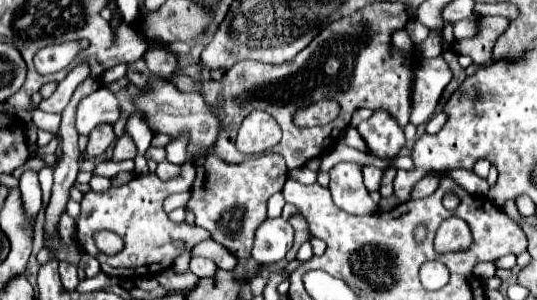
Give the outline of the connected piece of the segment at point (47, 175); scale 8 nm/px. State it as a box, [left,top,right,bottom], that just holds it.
[39,167,53,203]

